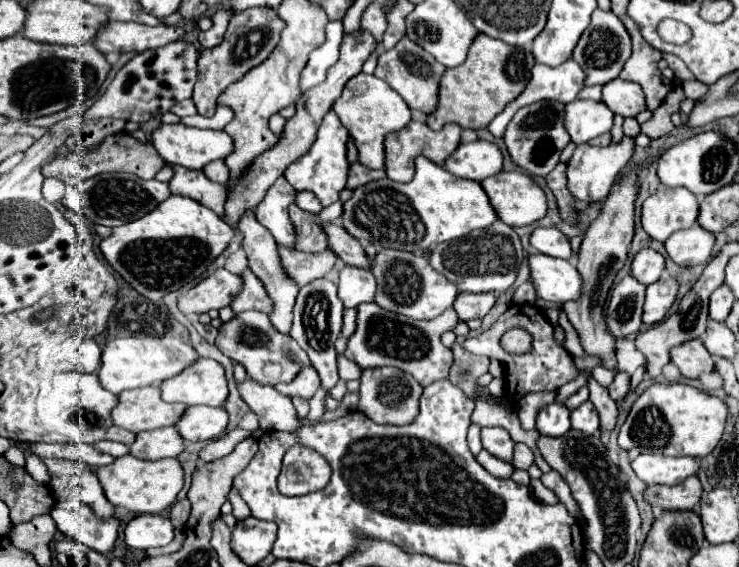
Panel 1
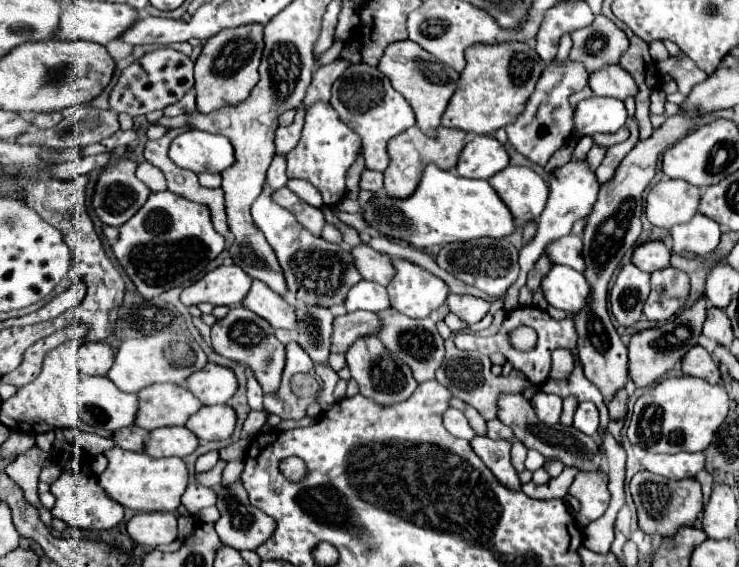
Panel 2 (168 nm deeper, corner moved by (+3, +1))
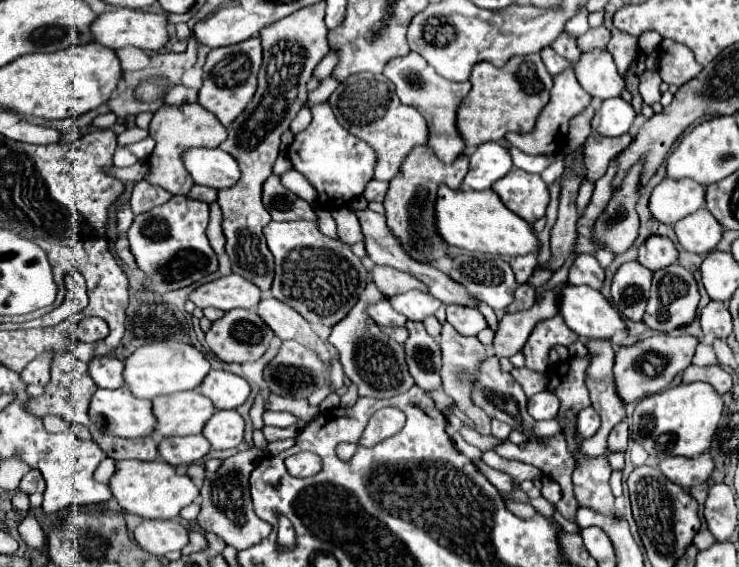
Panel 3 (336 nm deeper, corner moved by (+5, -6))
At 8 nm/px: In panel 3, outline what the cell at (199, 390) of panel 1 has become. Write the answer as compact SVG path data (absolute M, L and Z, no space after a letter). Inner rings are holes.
M211 370L203 384L199 386L199 392L213 400L217 410L231 410L239 408L251 394L251 388L245 378L223 372L223 370Z

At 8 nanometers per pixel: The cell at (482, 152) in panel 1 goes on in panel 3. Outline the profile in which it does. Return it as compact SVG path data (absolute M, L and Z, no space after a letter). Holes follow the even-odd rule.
M485 142L477 146L469 160L471 164L465 176L465 184L473 190L491 188L493 182L503 178L513 166L509 150L505 150L505 146L499 142Z

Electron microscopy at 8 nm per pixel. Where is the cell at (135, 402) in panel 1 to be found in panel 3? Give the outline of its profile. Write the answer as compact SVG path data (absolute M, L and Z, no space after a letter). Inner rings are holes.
M195 388L155 398L153 412L157 414L157 436L191 436L203 432L205 422L209 422L217 408L199 392L199 388Z

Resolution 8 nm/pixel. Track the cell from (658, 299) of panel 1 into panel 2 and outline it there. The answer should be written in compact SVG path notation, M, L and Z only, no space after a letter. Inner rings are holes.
M673 267L651 273L651 293L645 301L643 313L651 321L665 321L673 317L689 295L689 277Z

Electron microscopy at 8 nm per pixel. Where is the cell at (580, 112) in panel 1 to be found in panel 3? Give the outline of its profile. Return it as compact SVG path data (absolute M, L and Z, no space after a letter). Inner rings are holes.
M609 98L595 112L591 128L603 136L623 136L631 130L635 118L637 112L631 102L625 102L623 98Z

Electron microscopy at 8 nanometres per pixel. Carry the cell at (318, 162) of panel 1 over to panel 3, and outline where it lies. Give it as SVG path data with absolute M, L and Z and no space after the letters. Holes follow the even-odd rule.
M327 102L313 106L311 114L313 122L295 136L287 154L293 168L307 176L307 180L315 186L319 194L317 204L325 210L337 210L363 194L365 186L373 180L377 154L367 142L359 140L337 122Z

